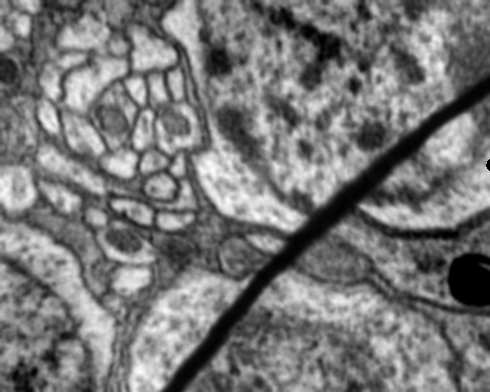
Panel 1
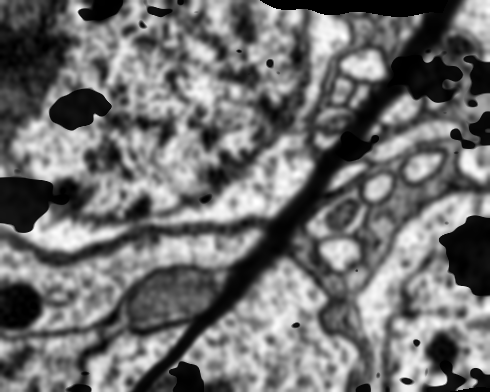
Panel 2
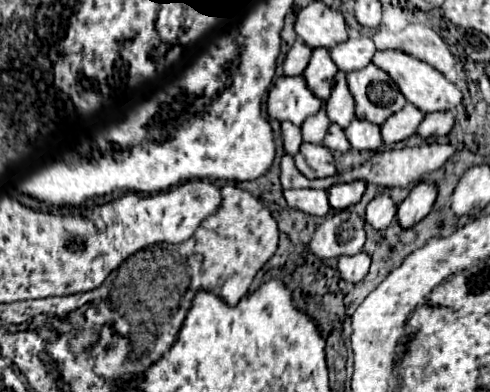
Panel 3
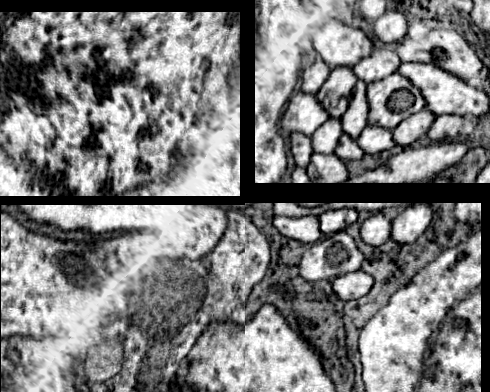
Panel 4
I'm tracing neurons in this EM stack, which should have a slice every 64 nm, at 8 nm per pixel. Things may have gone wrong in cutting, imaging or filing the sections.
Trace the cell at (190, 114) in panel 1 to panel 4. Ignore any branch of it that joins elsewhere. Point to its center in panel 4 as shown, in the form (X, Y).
(302, 114)

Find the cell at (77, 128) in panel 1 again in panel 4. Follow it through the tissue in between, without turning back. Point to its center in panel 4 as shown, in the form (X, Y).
(413, 129)

